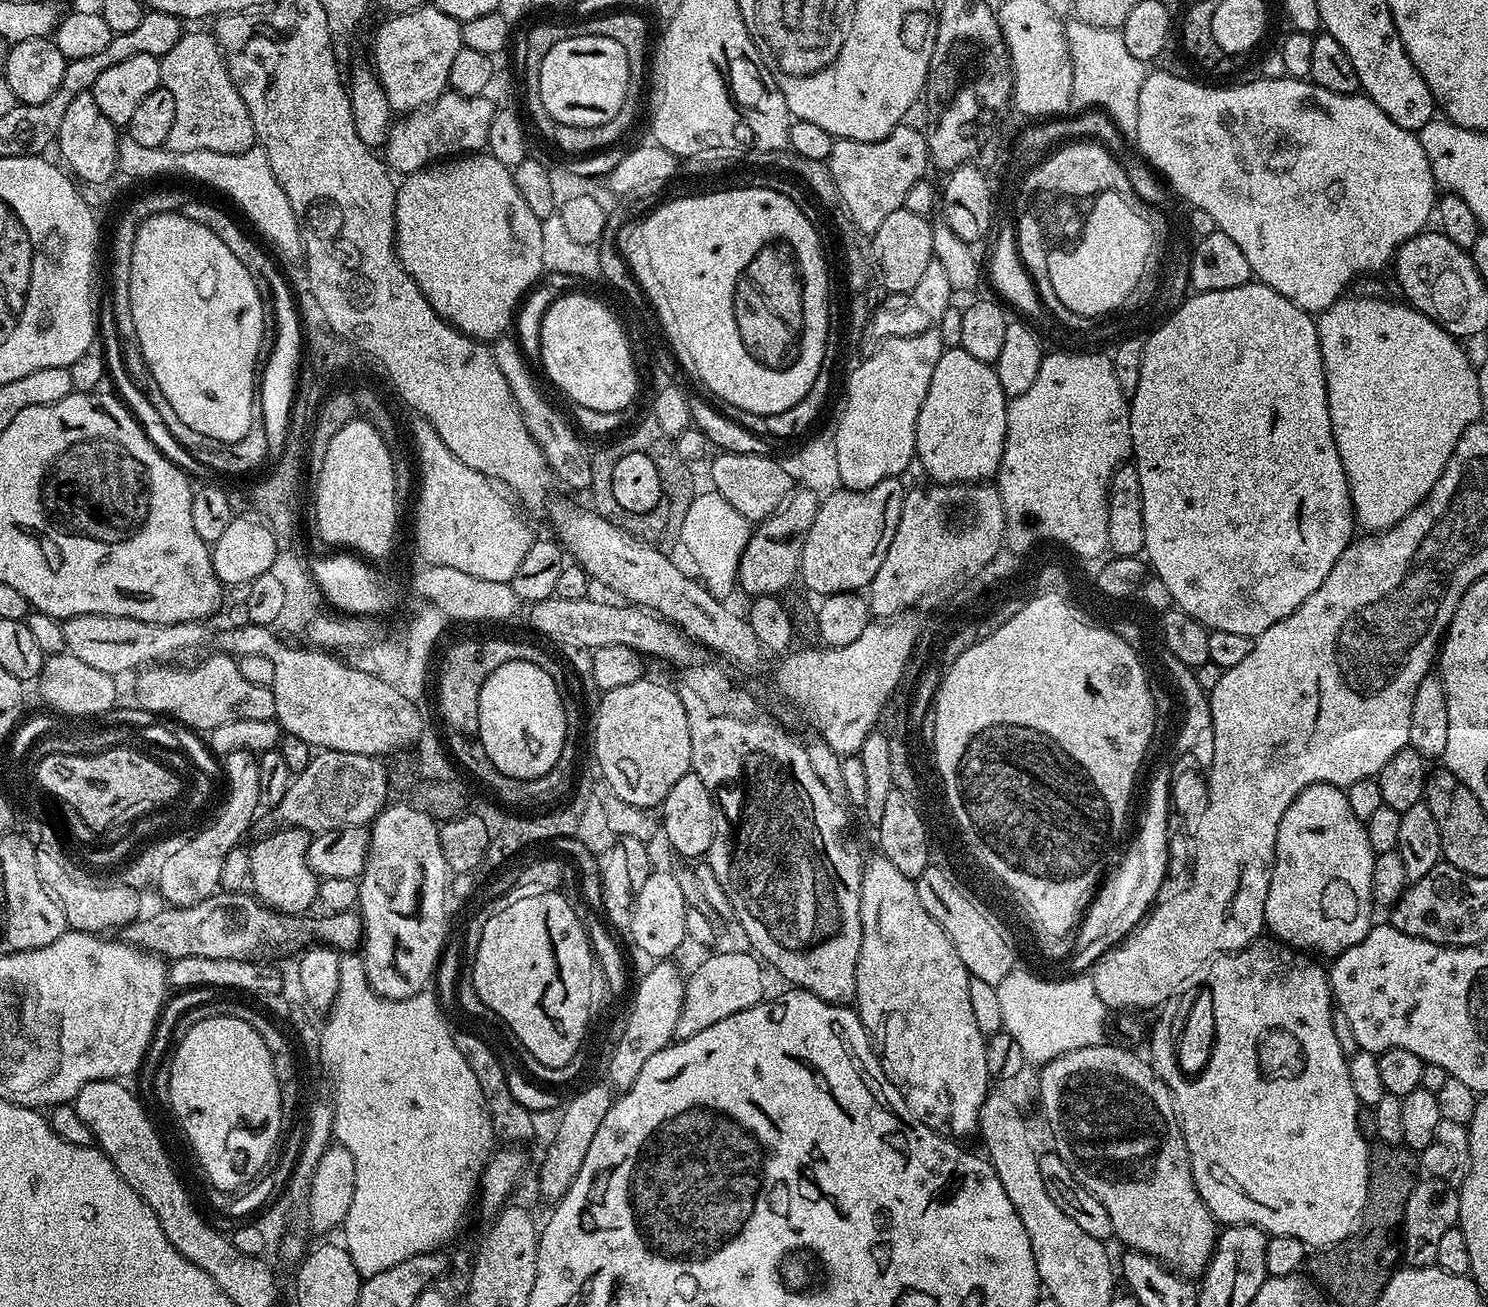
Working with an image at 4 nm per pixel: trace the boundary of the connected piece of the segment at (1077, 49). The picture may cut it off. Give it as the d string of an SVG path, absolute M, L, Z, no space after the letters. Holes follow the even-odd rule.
M1069 20L1064 32L1068 39L1069 56L1073 66L1073 101L1077 105L1088 104L1084 106L1103 110L1120 129L1121 136L1135 137L1138 130L1138 94L1142 90L1142 82L1146 75L1145 65L1133 61L1132 54L1130 50L1126 50L1126 42L1120 37L1119 31L1098 31L1081 20ZM1092 44L1096 47L1096 57L1093 60Z

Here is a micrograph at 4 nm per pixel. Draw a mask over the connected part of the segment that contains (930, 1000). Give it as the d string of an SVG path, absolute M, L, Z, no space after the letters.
M875 855L865 859L862 874L862 950L856 971L854 1011L868 1032L886 1078L902 1094L908 1109L938 1133L952 1138L968 1136L979 1129L980 1111L990 1091L986 1037L978 1030L970 1007L972 977L946 930L922 906L915 879L902 874L890 858Z

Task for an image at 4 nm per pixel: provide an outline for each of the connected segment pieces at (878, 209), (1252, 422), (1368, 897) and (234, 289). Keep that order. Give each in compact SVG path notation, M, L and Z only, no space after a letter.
M902 122L889 136L874 142L837 139L827 164L849 218L858 230L871 234L889 214L903 208L910 186L925 179L924 171L930 168L928 137L921 129L919 132L908 122Z
M1249 282L1230 290L1196 292L1189 295L1172 316L1144 340L1142 378L1138 378L1138 390L1130 398L1130 434L1138 482L1142 482L1147 563L1151 571L1166 582L1173 605L1213 632L1226 630L1230 634L1246 634L1255 638L1270 630L1274 622L1282 622L1282 618L1294 614L1294 610L1298 610L1298 606L1302 606L1302 602L1306 602L1306 598L1322 586L1334 562L1338 562L1354 539L1352 528L1357 527L1357 522L1352 515L1348 475L1342 466L1342 458L1334 442L1334 430L1330 426L1328 387L1316 320L1270 286Z
M1323 782L1306 786L1306 790L1290 802L1286 814L1282 814L1282 822L1278 822L1276 857L1272 863L1270 890L1266 894L1265 929L1283 944L1308 954L1321 952L1327 958L1335 958L1350 950L1350 946L1362 942L1374 927L1370 874L1375 857L1365 821L1359 820L1354 810L1350 810L1347 791Z
M169 210L166 212L155 212L152 216L146 216L140 223L135 225L136 237L130 240L132 254L127 257L126 267L128 269L128 298L130 300L130 314L132 315L132 325L136 331L135 343L140 343L140 352L144 355L143 363L158 382L158 390L162 390L164 400L174 410L177 420L186 422L190 430L198 430L198 434L206 434L206 438L214 438L222 441L223 444L233 444L238 442L250 430L254 419L254 405L258 400L258 364L256 359L260 356L260 347L264 344L264 310L266 314L265 297L258 290L256 280L252 277L252 272L234 258L230 246L214 234L206 226L186 218L179 210Z

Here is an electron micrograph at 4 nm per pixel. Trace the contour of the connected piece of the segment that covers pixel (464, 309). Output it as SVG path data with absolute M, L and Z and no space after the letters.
M465 154L449 158L443 162L429 164L427 168L419 168L416 172L407 173L399 181L396 189L396 257L406 270L406 274L410 274L410 278L414 278L414 282L418 286L418 290L422 290L426 302L430 302L430 306L447 324L454 325L458 331L471 336L473 340L492 342L496 337L505 335L509 331L522 297L541 279L544 272L541 220L530 211L530 206L526 206L522 194L518 194L518 186L514 186L512 169L502 166L502 162L498 162L498 158L487 154Z

